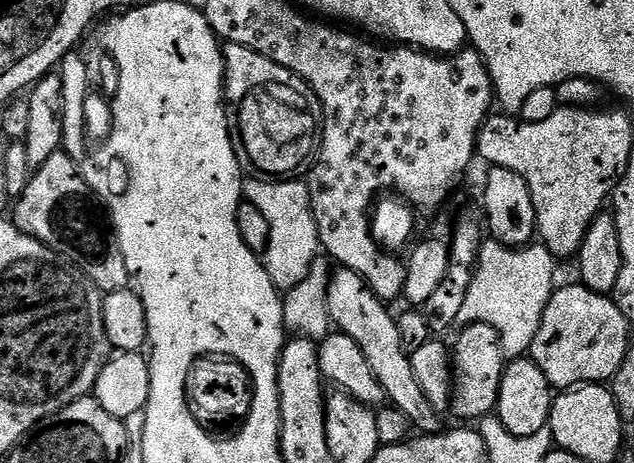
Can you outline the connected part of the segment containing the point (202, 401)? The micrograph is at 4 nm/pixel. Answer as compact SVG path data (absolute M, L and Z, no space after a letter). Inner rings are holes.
M197 352L194 360L186 364L186 376L182 376L182 408L187 417L197 420L200 434L207 430L230 430L254 417L254 400L258 400L258 392L224 392L222 388L222 382L232 382L232 378L234 382L246 382L250 376L254 378L250 364L246 364L242 356L234 356L234 352ZM232 368L236 370L236 376L232 376Z

